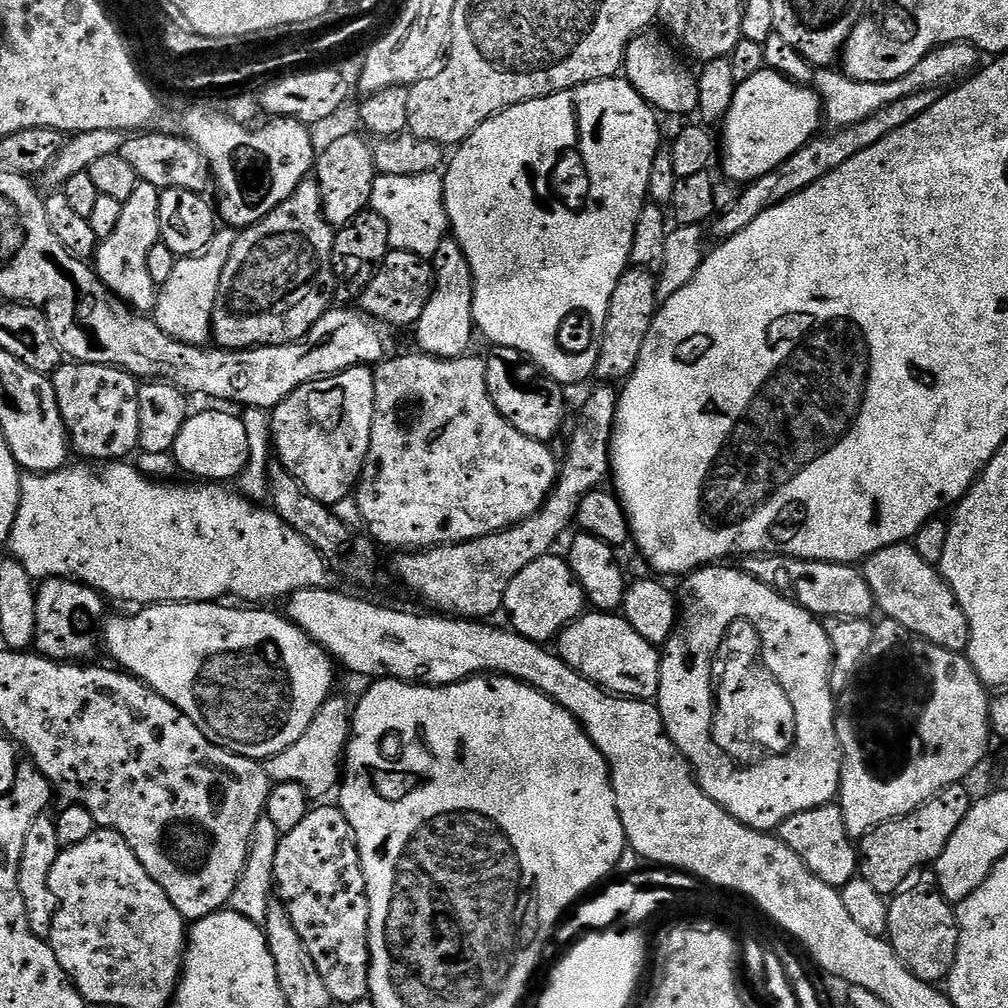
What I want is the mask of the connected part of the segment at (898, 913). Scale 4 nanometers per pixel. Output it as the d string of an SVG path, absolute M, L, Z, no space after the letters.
M935 883L916 884L913 888L907 888L905 887L903 890L897 891L891 897L888 906L888 931L886 939L898 954L900 961L917 978L925 980L927 984L939 985L941 982L947 981L958 954L958 934L960 933L960 927L956 921L956 909L953 905L949 904L947 896L942 895Z

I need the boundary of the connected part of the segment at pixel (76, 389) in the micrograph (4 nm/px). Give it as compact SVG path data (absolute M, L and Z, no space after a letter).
M64 362L50 376L54 394L58 398L58 410L62 414L64 428L68 432L68 443L71 451L88 460L100 462L124 462L132 451L140 448L138 434L138 394L140 384L137 377L125 372L114 364L82 364Z

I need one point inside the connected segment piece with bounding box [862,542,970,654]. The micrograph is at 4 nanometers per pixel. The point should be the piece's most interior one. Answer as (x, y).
(910, 591)

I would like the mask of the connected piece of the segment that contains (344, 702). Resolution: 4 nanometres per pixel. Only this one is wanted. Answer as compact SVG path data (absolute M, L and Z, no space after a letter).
M333 694L327 702L314 714L314 722L286 750L282 750L277 756L269 756L263 761L264 769L272 784L285 784L294 782L308 791L309 797L324 796L328 791L335 789L342 780L342 761L346 756L348 737L352 734L352 721L354 708L344 696Z

